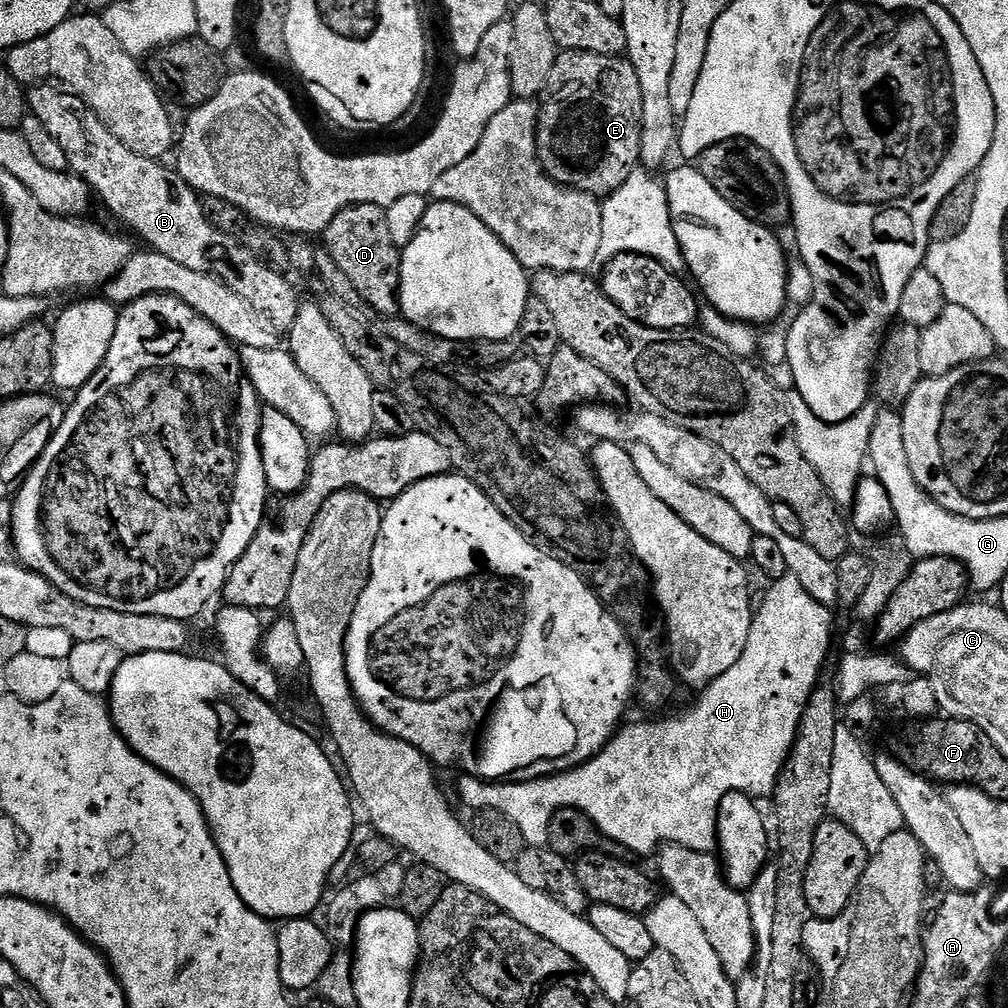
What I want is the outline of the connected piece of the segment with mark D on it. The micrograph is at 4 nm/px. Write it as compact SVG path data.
M351 204L343 208L330 222L330 226L322 234L323 251L338 262L338 270L354 282L354 290L358 290L361 298L369 304L377 316L396 318L400 311L400 257L402 249L394 246L394 238L390 238L390 230L386 227L385 209L373 204Z

